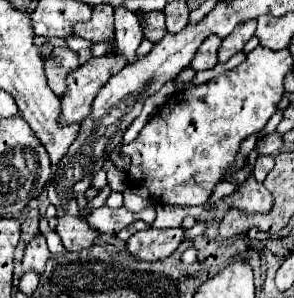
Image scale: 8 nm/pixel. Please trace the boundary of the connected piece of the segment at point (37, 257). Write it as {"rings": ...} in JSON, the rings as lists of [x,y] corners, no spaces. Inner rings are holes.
{"rings":[[[41,233],[37,234],[24,249],[23,272],[37,270],[41,274],[50,255],[46,238]]]}

